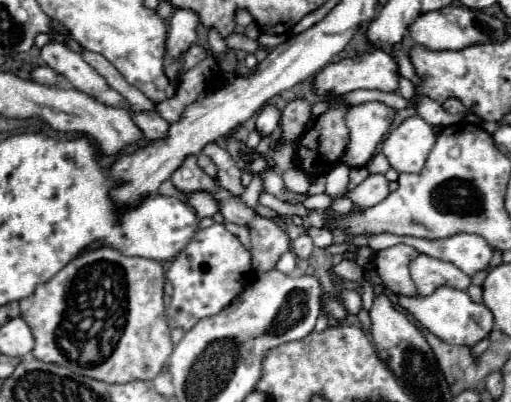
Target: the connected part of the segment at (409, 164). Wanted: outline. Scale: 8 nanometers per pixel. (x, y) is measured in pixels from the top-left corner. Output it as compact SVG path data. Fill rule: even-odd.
M409 116L387 134L381 152L397 172L421 172L435 138L431 126L423 118Z

